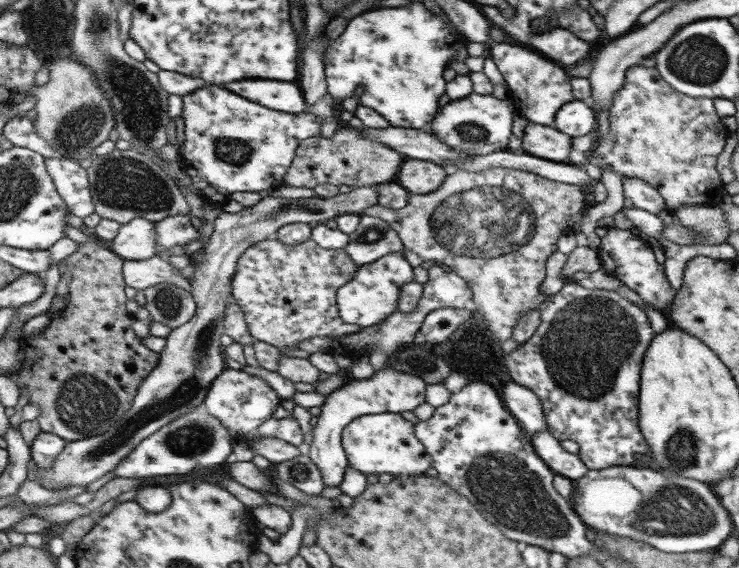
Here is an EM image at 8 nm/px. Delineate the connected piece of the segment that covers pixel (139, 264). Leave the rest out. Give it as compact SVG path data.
M157 255L147 260L122 261L122 277L125 286L136 291L142 291L160 282L170 282L183 290L190 290L190 282L183 278L166 258Z

